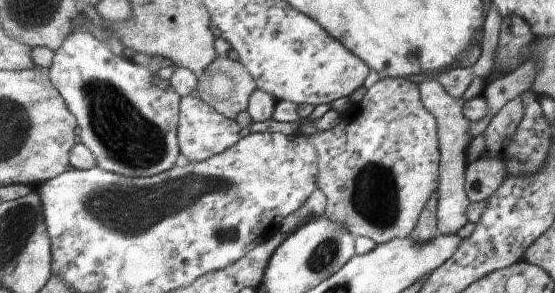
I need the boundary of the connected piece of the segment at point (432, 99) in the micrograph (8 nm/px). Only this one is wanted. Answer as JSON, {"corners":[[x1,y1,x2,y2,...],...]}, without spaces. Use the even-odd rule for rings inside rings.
{"corners":[[433,78,425,79,418,84,418,87,421,89,422,102,438,120,438,136,441,140,441,183,438,186,437,227,441,236,455,235,468,222,466,211,470,201,465,193,464,183,468,163,467,147,471,142,469,136,471,122,463,115,465,101,459,97,457,99,451,97,439,81]]}

